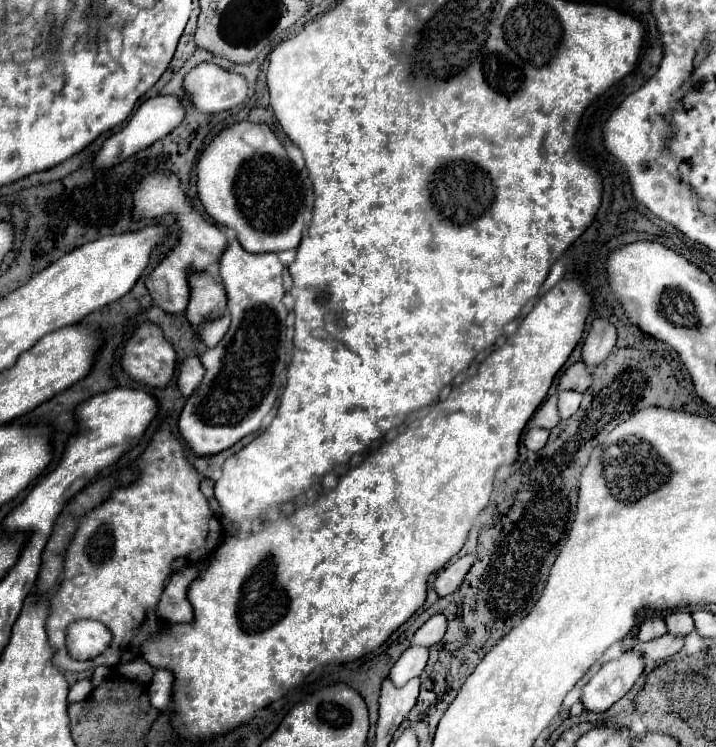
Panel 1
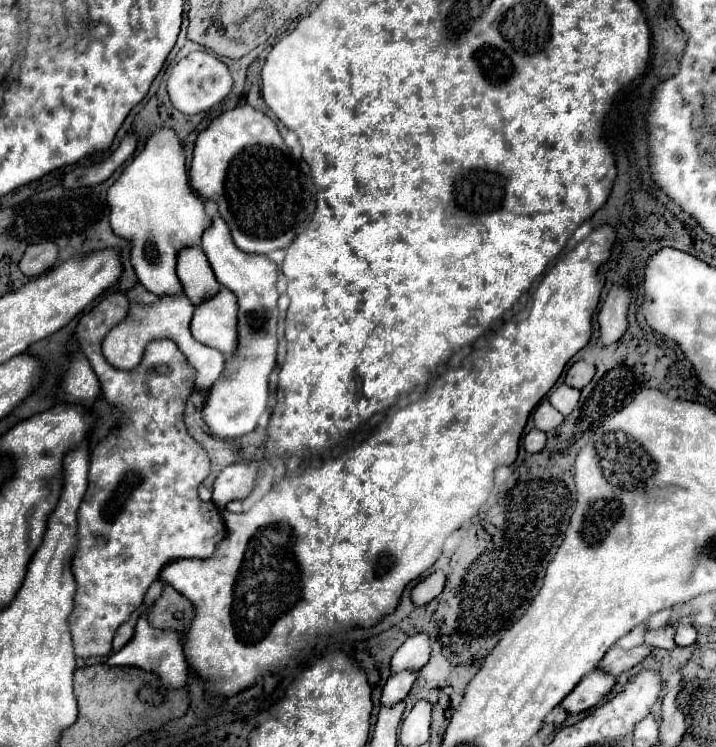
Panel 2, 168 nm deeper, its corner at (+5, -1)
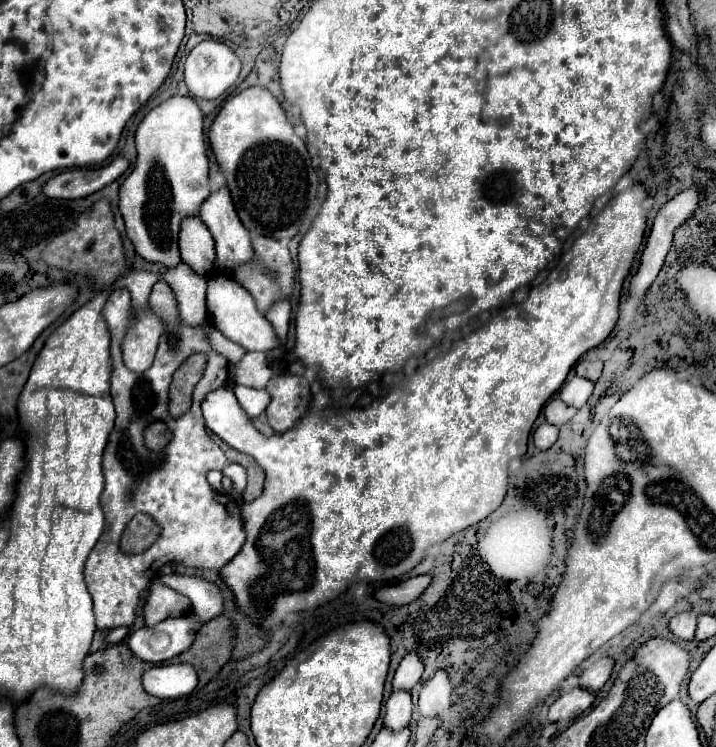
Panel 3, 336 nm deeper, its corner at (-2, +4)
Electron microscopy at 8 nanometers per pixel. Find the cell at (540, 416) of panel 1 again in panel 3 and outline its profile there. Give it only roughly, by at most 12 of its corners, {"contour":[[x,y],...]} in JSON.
{"contour":[[556,395],[546,403],[544,417],[564,425],[576,415],[576,409],[564,405]]}

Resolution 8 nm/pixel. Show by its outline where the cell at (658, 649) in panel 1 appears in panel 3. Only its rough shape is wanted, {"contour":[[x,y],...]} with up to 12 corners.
{"contour":[[614,657],[596,659],[580,673],[580,685],[602,689],[614,671]]}

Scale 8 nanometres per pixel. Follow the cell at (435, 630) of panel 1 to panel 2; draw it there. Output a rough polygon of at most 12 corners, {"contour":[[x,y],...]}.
{"contour":[[415,634],[391,658],[391,672],[419,672],[431,654]]}

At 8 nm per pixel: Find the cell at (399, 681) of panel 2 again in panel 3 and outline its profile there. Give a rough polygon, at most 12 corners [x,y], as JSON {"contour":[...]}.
{"contour":[[392,691],[384,725],[402,729],[410,723],[408,691]]}

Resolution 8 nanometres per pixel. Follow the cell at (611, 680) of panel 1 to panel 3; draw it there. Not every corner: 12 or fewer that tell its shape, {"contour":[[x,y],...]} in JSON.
{"contour":[[580,685],[560,695],[548,711],[552,723],[576,719],[598,693]]}

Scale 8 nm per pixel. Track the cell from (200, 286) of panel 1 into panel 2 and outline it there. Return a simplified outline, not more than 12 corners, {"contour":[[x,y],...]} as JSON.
{"contour":[[199,246],[177,254],[177,276],[195,306],[221,288]]}

